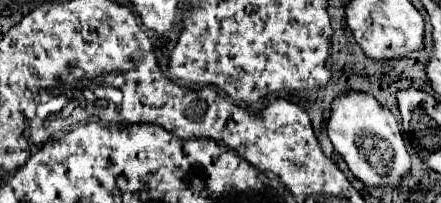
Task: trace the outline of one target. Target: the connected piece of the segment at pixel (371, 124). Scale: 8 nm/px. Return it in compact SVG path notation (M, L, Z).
M345 90L331 104L331 114L327 120L329 140L347 162L349 170L365 186L397 186L409 172L411 158L405 148L397 118L391 110L383 108L371 94L359 90Z

